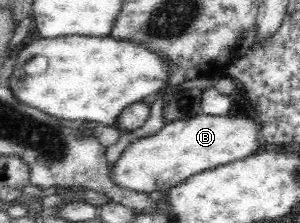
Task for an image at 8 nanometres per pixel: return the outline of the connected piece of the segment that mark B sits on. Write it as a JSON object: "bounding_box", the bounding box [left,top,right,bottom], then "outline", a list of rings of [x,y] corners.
{"bounding_box":[107,112,259,194],"outline":[[[201,112],[193,118],[166,123],[154,134],[134,140],[111,166],[107,166],[107,175],[118,188],[139,194],[169,191],[194,174],[249,156],[259,146],[259,140],[255,138],[257,126],[245,116],[206,115]]]}

